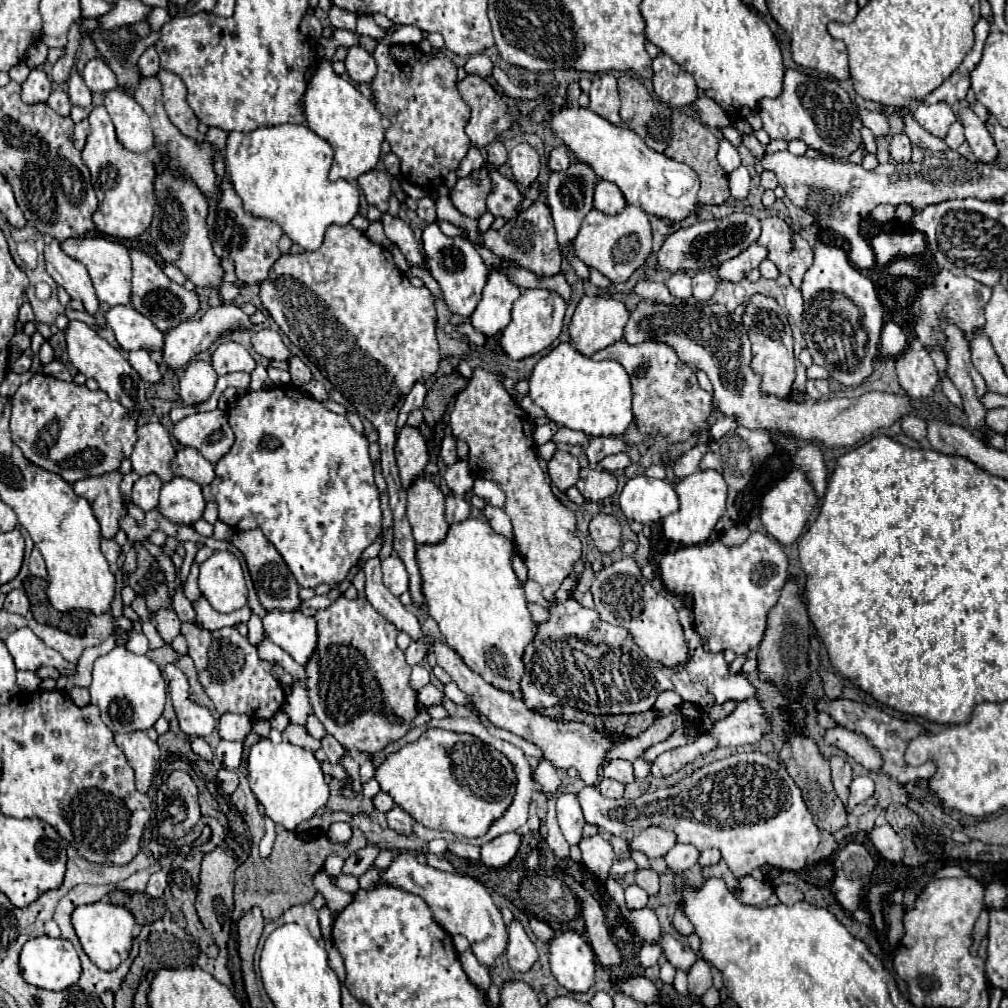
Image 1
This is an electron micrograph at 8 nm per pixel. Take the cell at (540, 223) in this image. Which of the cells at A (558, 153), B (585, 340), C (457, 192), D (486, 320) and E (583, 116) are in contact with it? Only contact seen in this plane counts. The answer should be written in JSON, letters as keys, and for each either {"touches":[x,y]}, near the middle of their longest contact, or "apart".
{"A":"apart","B":"apart","C":{"touches":[459,210]},"D":{"touches":[509,260]},"E":"apart"}

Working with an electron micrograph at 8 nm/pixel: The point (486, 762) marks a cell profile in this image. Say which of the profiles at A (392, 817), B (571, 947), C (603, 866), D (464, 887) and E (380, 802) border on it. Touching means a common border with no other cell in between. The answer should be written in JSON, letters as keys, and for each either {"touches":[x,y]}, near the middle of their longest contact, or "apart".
{"A":{"touches":[405,811]},"B":"apart","C":"apart","D":"apart","E":{"touches":[389,796]}}

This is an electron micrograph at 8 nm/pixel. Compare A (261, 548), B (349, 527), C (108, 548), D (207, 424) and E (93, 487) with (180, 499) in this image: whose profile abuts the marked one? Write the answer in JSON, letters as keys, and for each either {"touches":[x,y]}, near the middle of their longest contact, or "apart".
{"A":"apart","B":{"touches":[203,496]},"C":"apart","D":"apart","E":"apart"}

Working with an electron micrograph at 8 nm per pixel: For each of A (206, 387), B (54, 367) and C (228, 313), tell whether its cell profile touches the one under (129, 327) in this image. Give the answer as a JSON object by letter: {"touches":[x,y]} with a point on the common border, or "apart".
{"A":"apart","B":"apart","C":{"touches":[163,341]}}

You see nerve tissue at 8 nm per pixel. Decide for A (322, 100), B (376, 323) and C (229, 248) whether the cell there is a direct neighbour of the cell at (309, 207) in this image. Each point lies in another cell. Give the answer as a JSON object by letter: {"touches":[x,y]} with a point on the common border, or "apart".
{"A":{"touches":[333,155]},"B":{"touches":[324,236]},"C":{"touches":[248,212]}}

